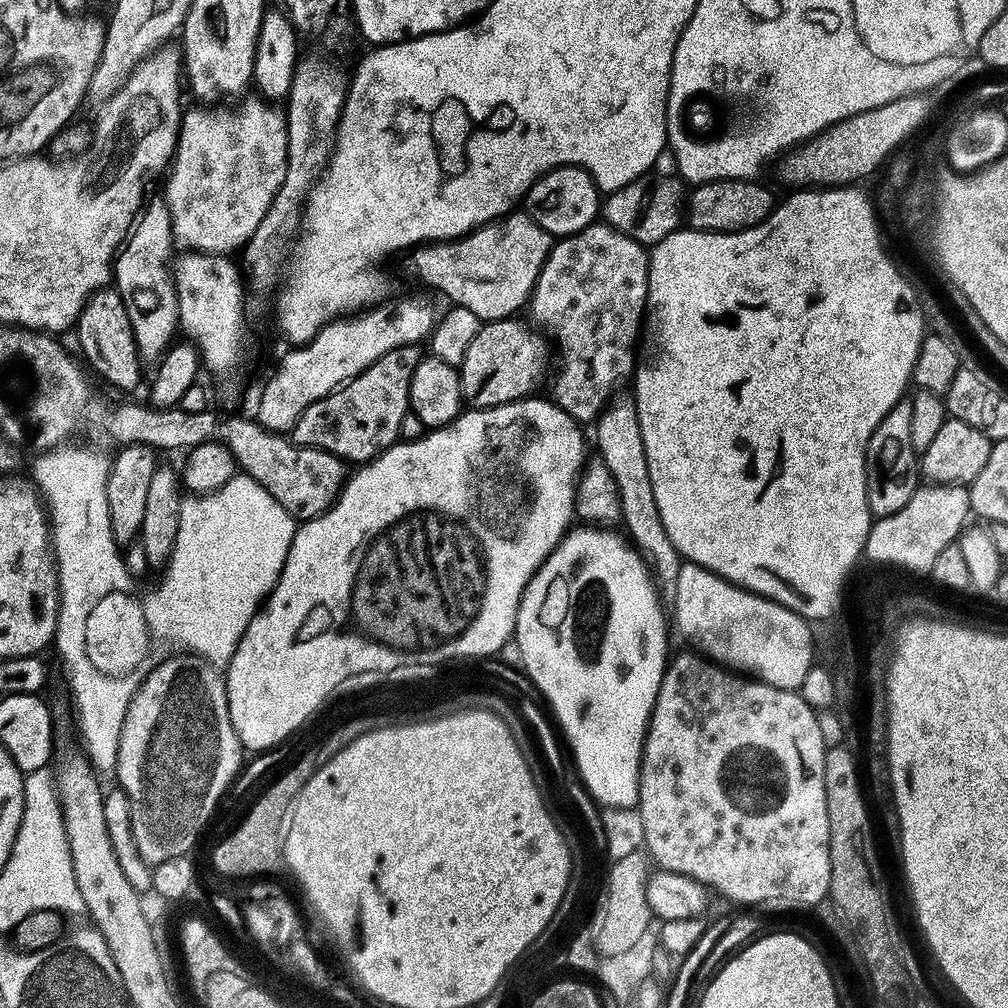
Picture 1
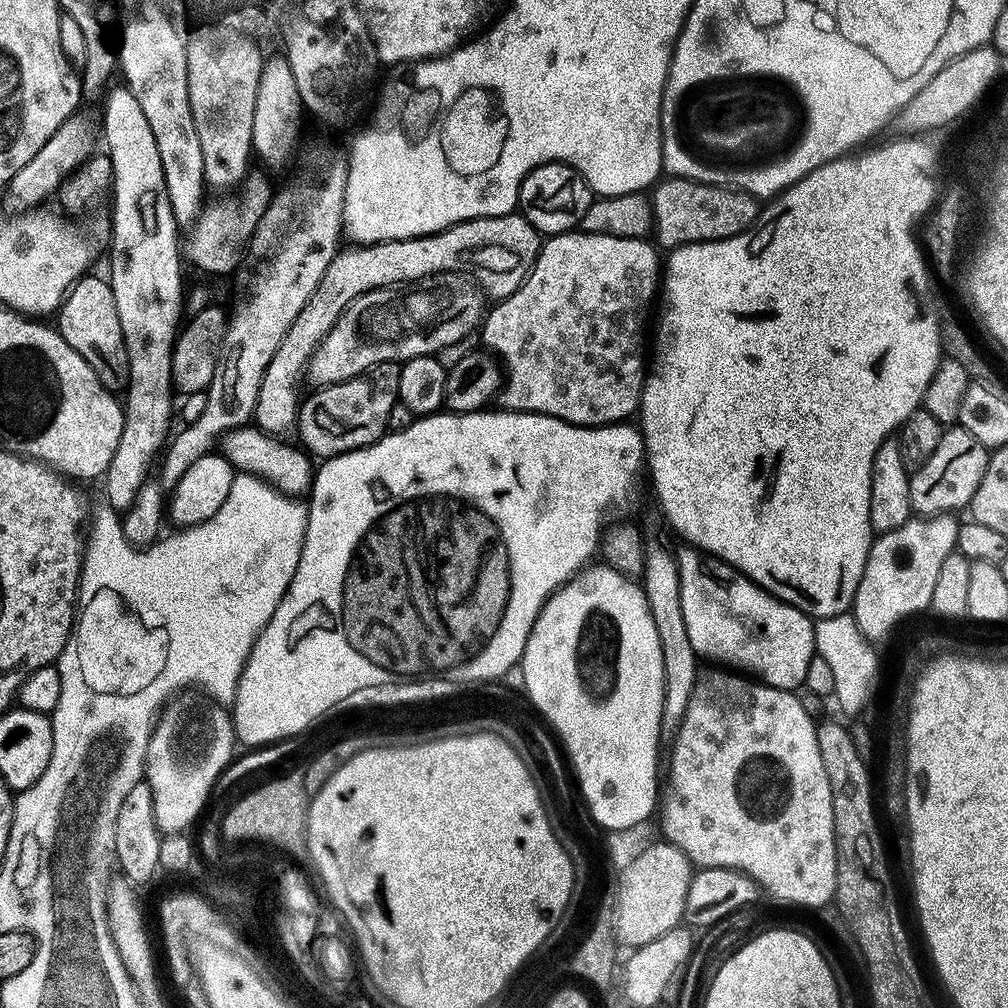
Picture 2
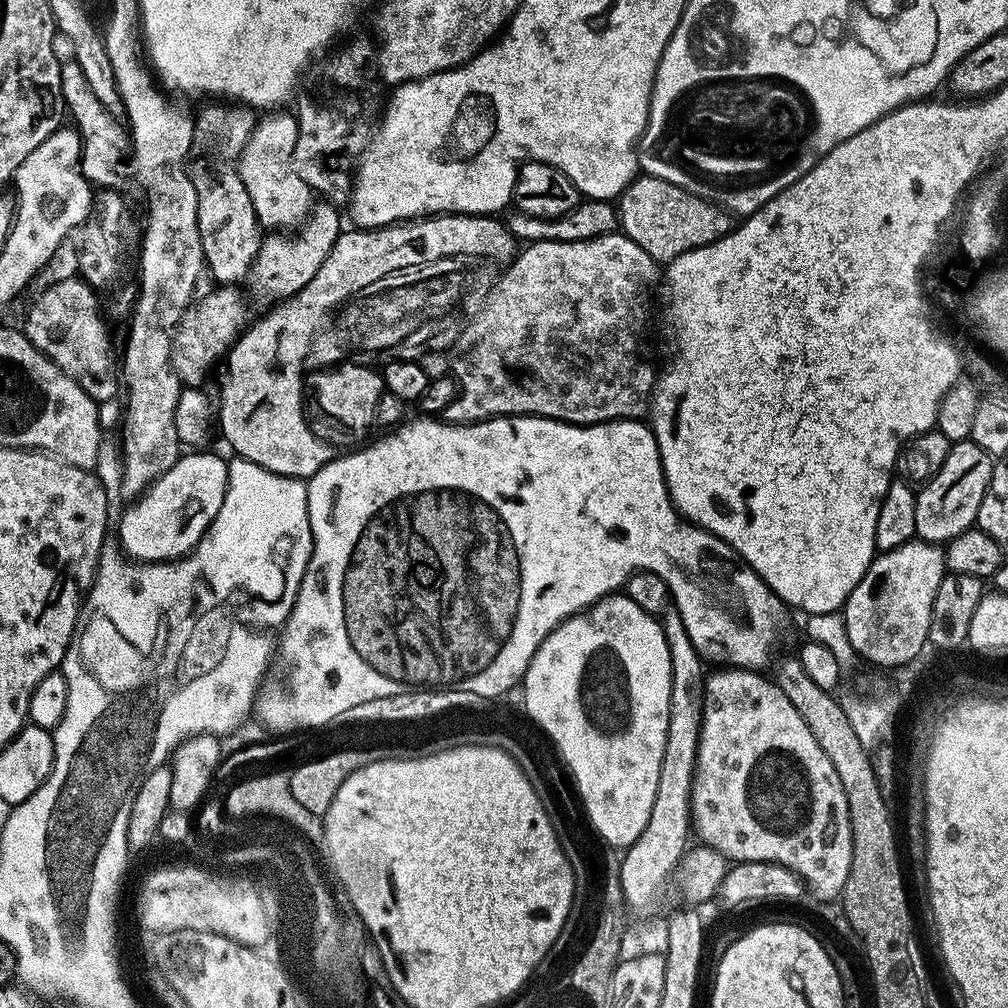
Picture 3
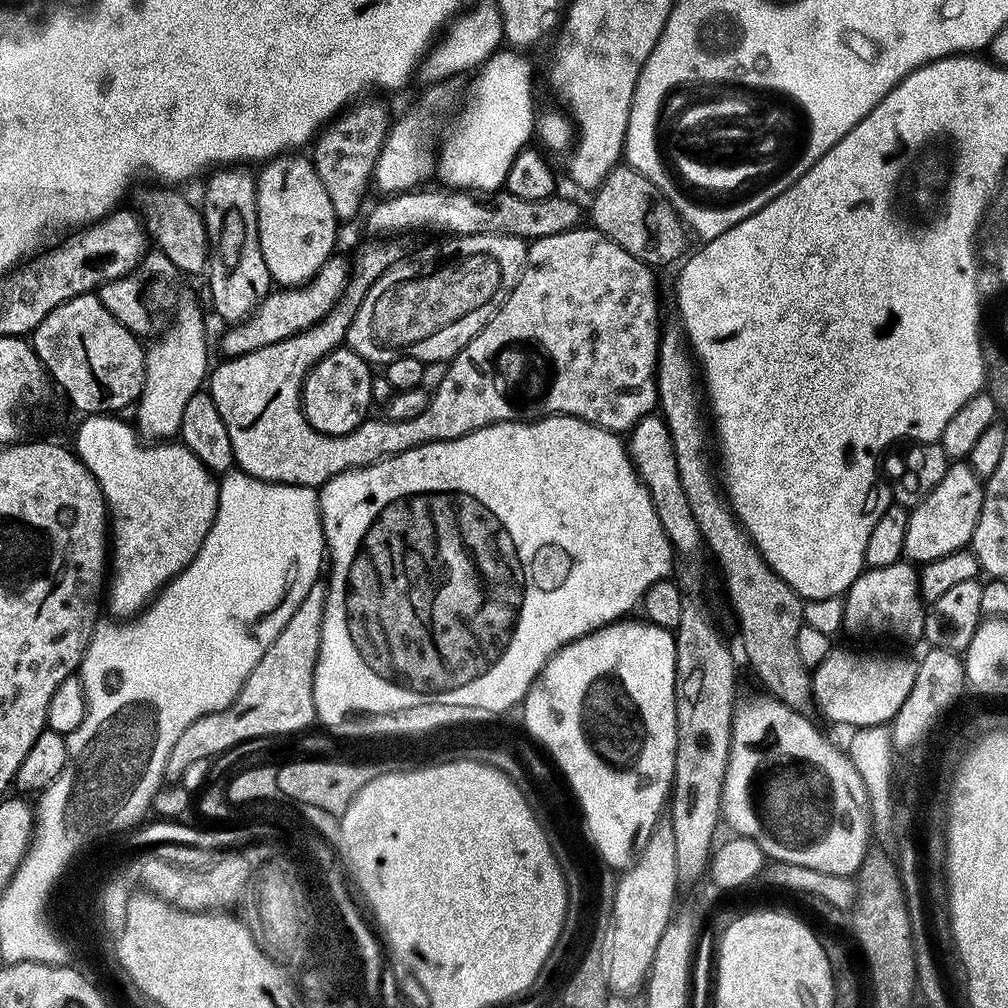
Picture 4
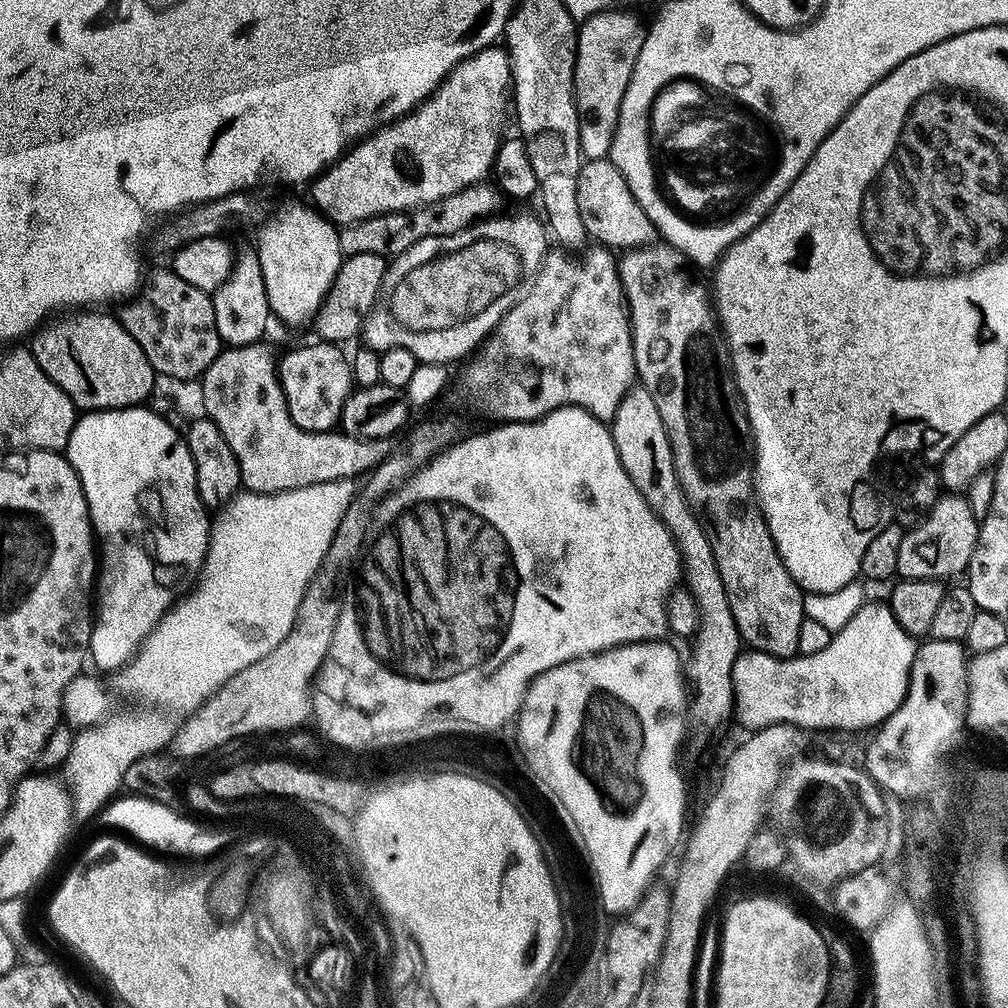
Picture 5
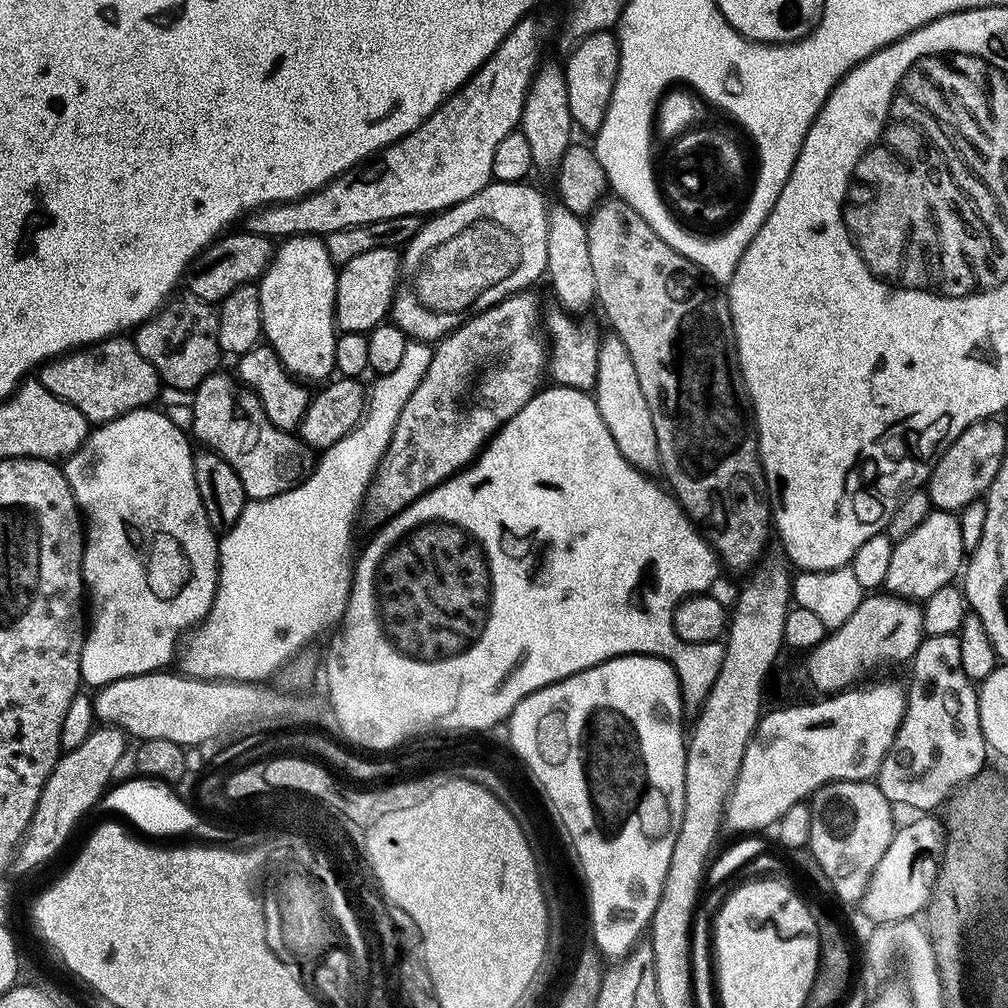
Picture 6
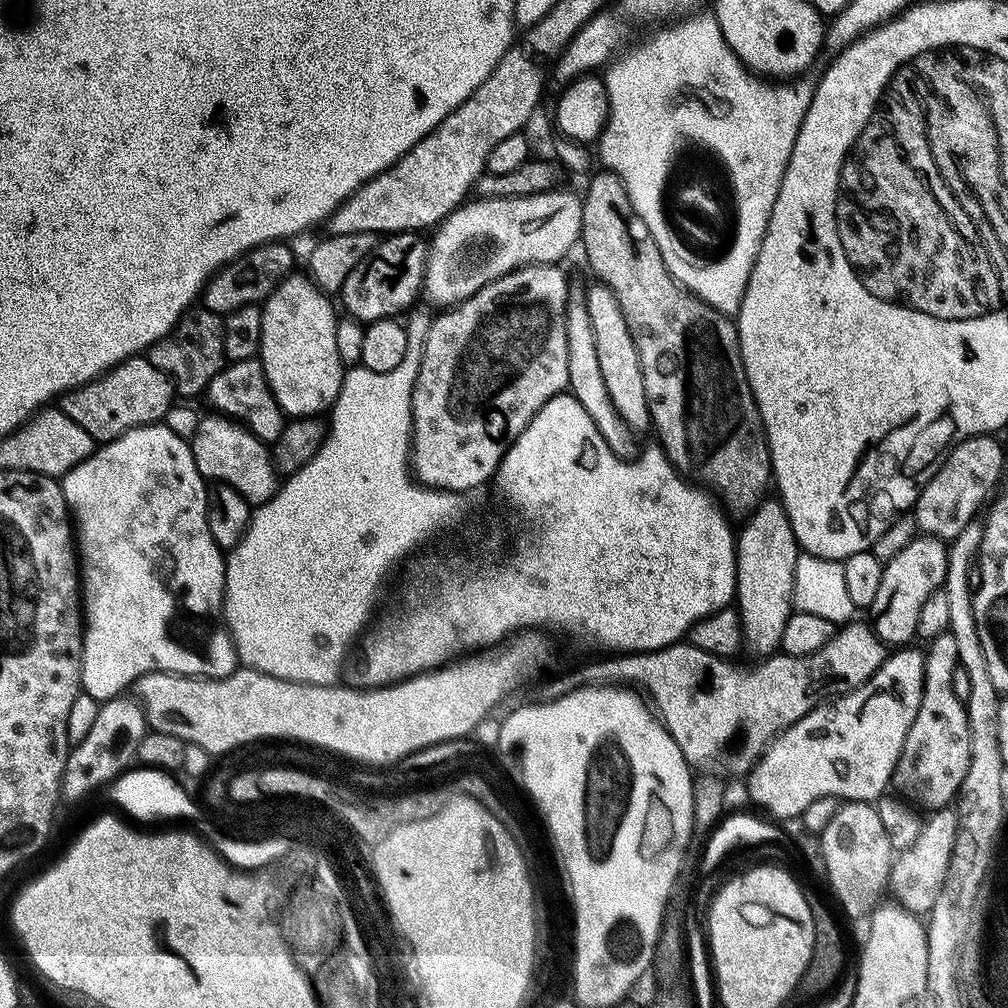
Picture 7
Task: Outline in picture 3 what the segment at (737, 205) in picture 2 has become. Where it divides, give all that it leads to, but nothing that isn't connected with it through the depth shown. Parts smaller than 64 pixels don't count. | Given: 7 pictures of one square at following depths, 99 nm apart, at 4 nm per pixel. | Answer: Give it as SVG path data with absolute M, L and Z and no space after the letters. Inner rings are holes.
M651 174L637 175L618 197L619 231L638 242L638 246L658 262L671 262L690 250L718 242L732 231L732 220L719 204Z

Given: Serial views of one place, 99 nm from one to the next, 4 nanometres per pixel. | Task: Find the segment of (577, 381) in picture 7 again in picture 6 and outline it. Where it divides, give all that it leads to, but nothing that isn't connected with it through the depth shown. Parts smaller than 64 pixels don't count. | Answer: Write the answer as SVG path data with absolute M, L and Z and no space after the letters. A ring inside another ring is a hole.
M553 205L548 211L547 277L550 278L557 304L570 314L584 309L596 297L594 270L590 261L588 229L585 221L566 206Z

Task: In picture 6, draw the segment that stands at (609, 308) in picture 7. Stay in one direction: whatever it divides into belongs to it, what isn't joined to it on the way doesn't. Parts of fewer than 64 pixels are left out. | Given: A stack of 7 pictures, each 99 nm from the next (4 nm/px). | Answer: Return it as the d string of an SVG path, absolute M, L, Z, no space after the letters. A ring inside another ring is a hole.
M608 334L608 337L600 340L594 399L602 414L602 422L606 422L620 453L635 468L659 469L662 464L662 445L656 439L650 402L646 402L646 394L642 394L642 382L638 382L638 374L634 370L634 362L630 362L626 346L614 334Z

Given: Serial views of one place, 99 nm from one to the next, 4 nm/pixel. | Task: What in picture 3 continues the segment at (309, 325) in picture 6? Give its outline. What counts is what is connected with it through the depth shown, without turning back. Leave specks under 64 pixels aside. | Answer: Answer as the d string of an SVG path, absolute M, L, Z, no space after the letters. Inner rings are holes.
M272 110L257 119L248 154L250 198L264 230L295 230L308 219L314 207L312 184L308 181L314 157L306 146L306 138L302 138L300 121L291 111L284 111L288 110Z

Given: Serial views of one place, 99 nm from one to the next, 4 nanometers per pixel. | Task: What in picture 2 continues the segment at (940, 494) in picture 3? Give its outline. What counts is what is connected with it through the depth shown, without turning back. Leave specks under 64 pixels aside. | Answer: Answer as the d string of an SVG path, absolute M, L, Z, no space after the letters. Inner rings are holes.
M961 426L949 427L942 434L942 442L934 449L934 454L920 468L915 469L910 476L910 502L913 513L917 517L943 516L959 513L959 508L967 509L971 505L974 494L978 490L978 482L982 482L982 474L986 474L989 449L985 448L978 438L967 432Z

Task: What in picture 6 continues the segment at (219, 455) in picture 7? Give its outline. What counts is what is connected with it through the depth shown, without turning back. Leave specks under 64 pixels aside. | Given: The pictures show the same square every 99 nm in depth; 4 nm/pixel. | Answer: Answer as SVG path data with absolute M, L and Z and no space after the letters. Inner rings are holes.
M220 375L207 376L204 383L199 384L191 393L191 435L205 440L209 449L228 459L238 478L242 478L244 494L249 501L269 500L288 488L296 487L306 472L304 459L307 458L309 449L304 441L292 432L274 427L265 416L263 407L251 408L246 401L236 400L231 382Z

